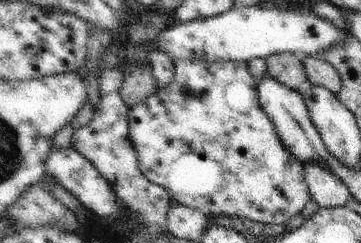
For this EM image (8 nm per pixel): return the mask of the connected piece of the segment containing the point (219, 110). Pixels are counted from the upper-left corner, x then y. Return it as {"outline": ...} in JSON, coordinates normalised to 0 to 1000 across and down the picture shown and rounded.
{"outline":[[[501,247],[485,259],[490,300],[482,333],[452,362],[421,403],[399,416],[391,432],[363,449],[363,572],[374,588],[374,613],[385,630],[393,695],[407,728],[432,757],[449,761],[474,794],[474,815],[490,823],[496,840],[554,860],[562,877],[584,889],[665,889],[693,897],[706,914],[740,922],[795,922],[809,893],[837,872],[850,827],[861,819],[859,778],[848,745],[848,704],[842,679],[798,626],[798,605],[778,572],[759,498],[742,477],[723,424],[717,391],[717,346],[698,305],[687,255],[668,247],[612,247],[604,255],[548,247]]]}

